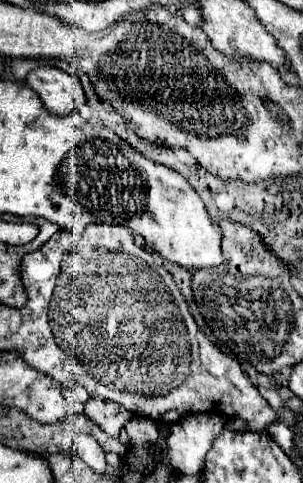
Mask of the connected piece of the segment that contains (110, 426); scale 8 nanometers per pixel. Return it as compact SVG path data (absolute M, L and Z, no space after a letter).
M90 398L84 406L84 414L88 414L92 422L96 422L104 432L112 436L118 436L124 424L134 418L134 414L124 406L110 400L100 400L100 398Z

